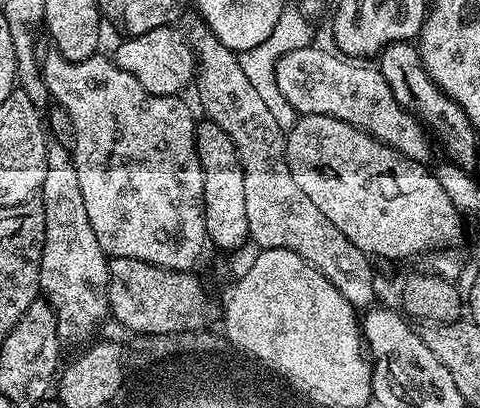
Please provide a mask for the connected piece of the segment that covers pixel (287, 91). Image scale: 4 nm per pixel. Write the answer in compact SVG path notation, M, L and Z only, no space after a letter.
M313 43L302 49L287 51L287 55L283 55L275 67L275 83L279 91L283 91L283 99L291 103L298 115L314 113L343 119L356 129L378 137L384 145L407 155L407 159L429 163L433 149L435 153L430 134L414 114L398 105L380 68L373 66L372 69L369 63L358 63L333 53L316 49L316 44Z

